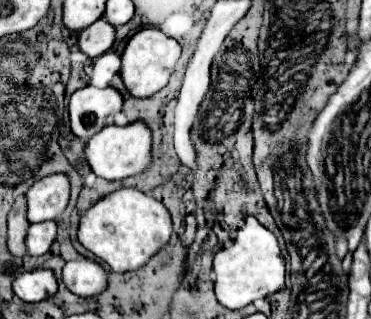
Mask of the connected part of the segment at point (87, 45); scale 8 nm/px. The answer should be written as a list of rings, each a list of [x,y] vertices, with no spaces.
[[[96,20],[92,26],[84,28],[78,36],[78,48],[88,56],[88,58],[96,58],[104,52],[108,52],[114,44],[114,28],[104,20]]]

